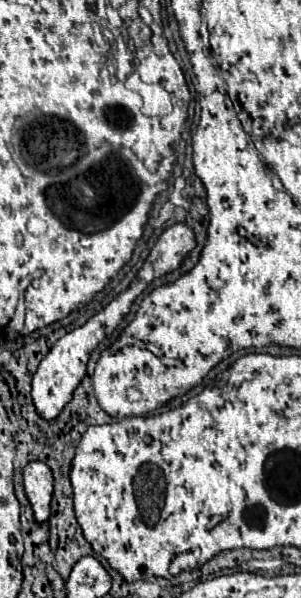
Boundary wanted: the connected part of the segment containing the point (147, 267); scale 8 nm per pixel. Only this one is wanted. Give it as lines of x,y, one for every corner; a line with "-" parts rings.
175,224
167,228
155,242
151,254
147,256
137,276
145,282
151,282
153,278
177,270
183,264
183,260
189,256
189,252
195,248
195,244
197,244
195,232
187,224

